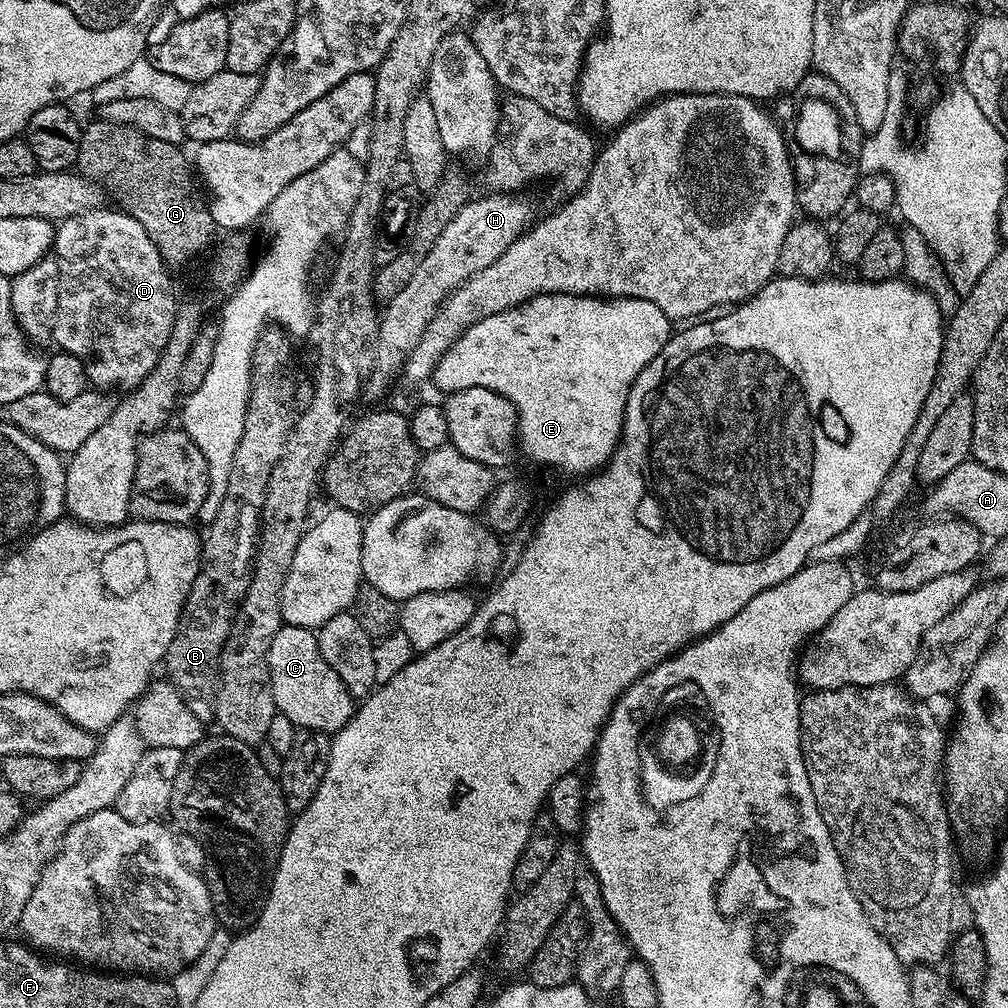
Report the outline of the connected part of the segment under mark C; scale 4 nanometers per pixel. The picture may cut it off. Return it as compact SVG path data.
M290 624L281 626L278 634L274 634L274 642L270 642L268 669L276 711L290 718L297 729L334 734L350 722L354 697L346 690L342 678L338 678L338 674L322 658L313 629Z

